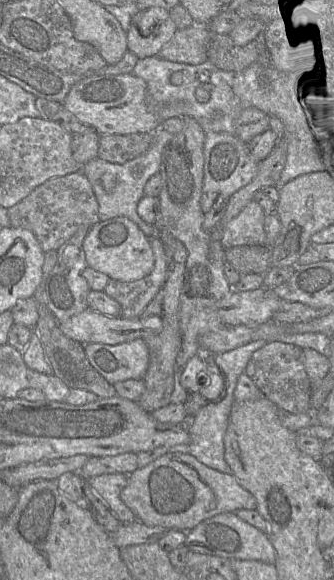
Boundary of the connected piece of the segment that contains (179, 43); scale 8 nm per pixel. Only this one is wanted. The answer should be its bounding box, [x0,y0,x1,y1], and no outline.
[158,23,211,65]

